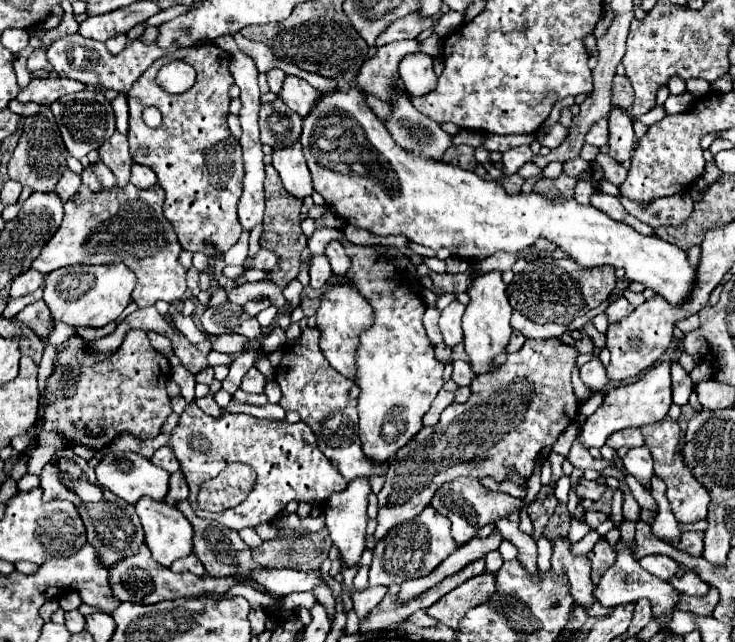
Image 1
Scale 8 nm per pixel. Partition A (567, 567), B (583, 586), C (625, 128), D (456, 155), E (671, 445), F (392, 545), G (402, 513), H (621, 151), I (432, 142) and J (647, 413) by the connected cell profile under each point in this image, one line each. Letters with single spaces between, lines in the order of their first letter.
A B
C H
D
E
F
G
I
J

